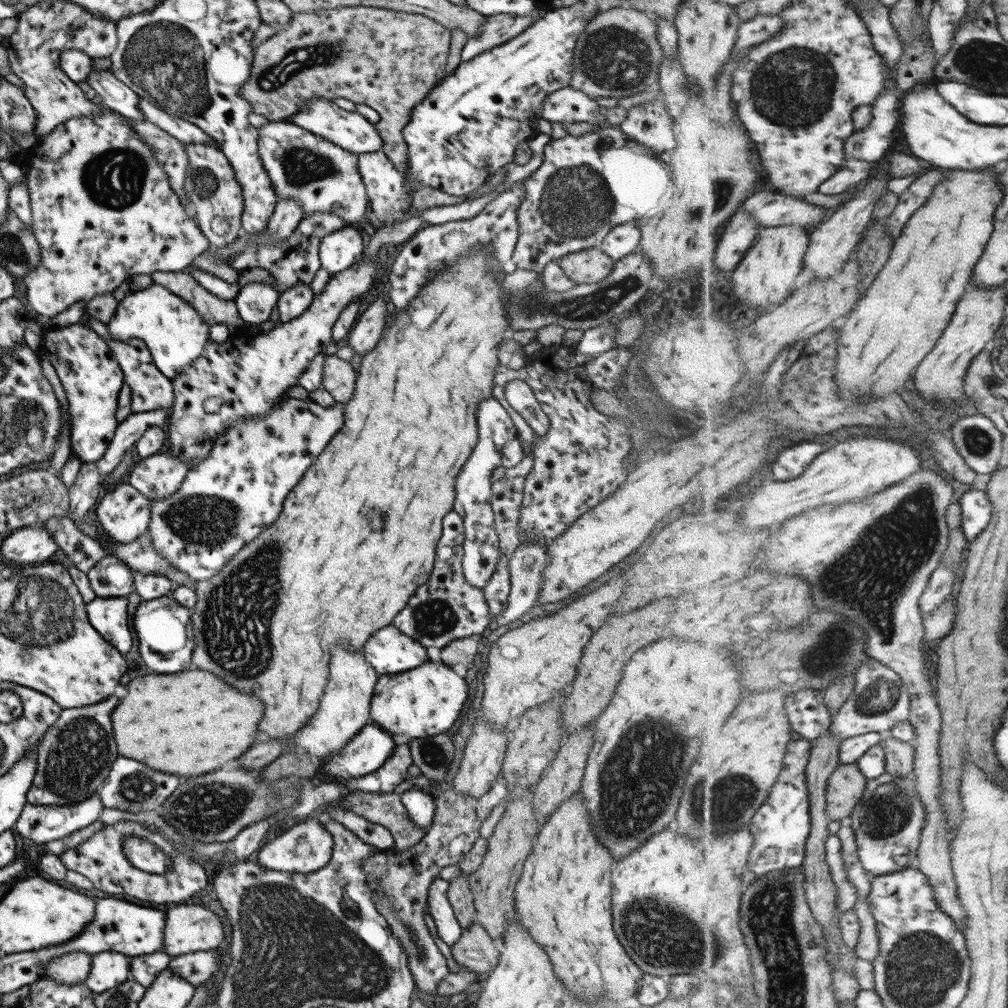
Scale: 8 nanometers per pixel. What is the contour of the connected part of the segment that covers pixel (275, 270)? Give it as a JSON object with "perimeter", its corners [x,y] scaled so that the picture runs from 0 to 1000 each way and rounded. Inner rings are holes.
{"perimeter":[[[310,210],[303,212],[302,216],[296,220],[293,229],[283,239],[277,239],[273,243],[251,243],[249,239],[241,249],[233,250],[227,259],[227,266],[232,269],[247,268],[249,266],[259,266],[268,271],[271,277],[281,285],[293,284],[298,280],[307,282],[314,268],[317,267],[315,258],[315,243],[317,236],[338,226],[344,225],[344,220],[337,217],[337,214],[329,210]]]}

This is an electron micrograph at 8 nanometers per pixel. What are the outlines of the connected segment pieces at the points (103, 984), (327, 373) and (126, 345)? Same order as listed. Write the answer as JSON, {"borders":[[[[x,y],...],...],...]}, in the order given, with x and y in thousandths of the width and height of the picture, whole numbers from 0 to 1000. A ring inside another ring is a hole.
{"borders":[[[[102,943],[90,948],[90,958],[83,972],[91,987],[100,986],[129,970],[129,949],[117,944]]],[[[324,349],[319,362],[318,383],[326,389],[331,399],[343,400],[350,391],[353,376],[352,359],[340,358]]],[[[82,310],[78,318],[82,323],[94,327],[104,338],[104,341],[107,341],[108,347],[111,349],[118,366],[121,368],[122,380],[129,385],[129,406],[132,410],[146,409],[154,407],[157,404],[162,407],[168,407],[173,394],[171,381],[168,376],[159,371],[158,367],[152,363],[152,359],[150,359],[151,353],[140,336],[131,335],[124,339],[120,339],[119,337],[113,338],[105,322],[93,316],[86,310]]]]}

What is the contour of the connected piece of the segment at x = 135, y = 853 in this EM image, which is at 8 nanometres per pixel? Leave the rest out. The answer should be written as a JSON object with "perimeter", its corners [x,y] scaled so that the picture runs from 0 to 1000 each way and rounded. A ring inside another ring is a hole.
{"perimeter":[[[133,827],[123,829],[122,847],[130,859],[150,867],[164,867],[171,862],[171,855],[151,835]]]}

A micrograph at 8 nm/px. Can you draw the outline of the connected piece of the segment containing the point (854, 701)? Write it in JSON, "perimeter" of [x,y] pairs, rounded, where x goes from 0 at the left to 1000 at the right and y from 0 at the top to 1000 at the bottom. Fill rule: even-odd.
{"perimeter":[[[863,651],[849,667],[849,680],[846,688],[825,714],[826,729],[830,735],[838,735],[862,726],[882,727],[892,716],[904,712],[904,689],[901,681],[888,664]]]}

